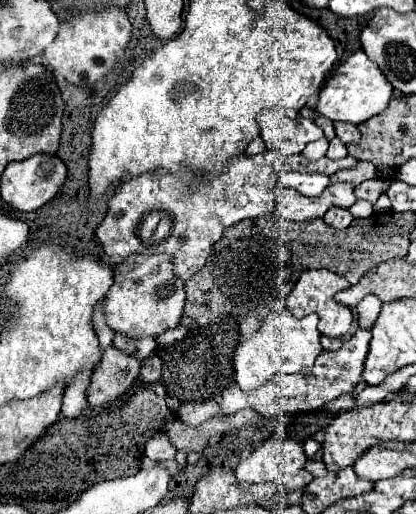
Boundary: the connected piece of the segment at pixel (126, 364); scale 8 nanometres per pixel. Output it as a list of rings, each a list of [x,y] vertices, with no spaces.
[[[108,347],[92,373],[88,405],[98,407],[120,397],[140,375],[140,361],[116,347]]]

